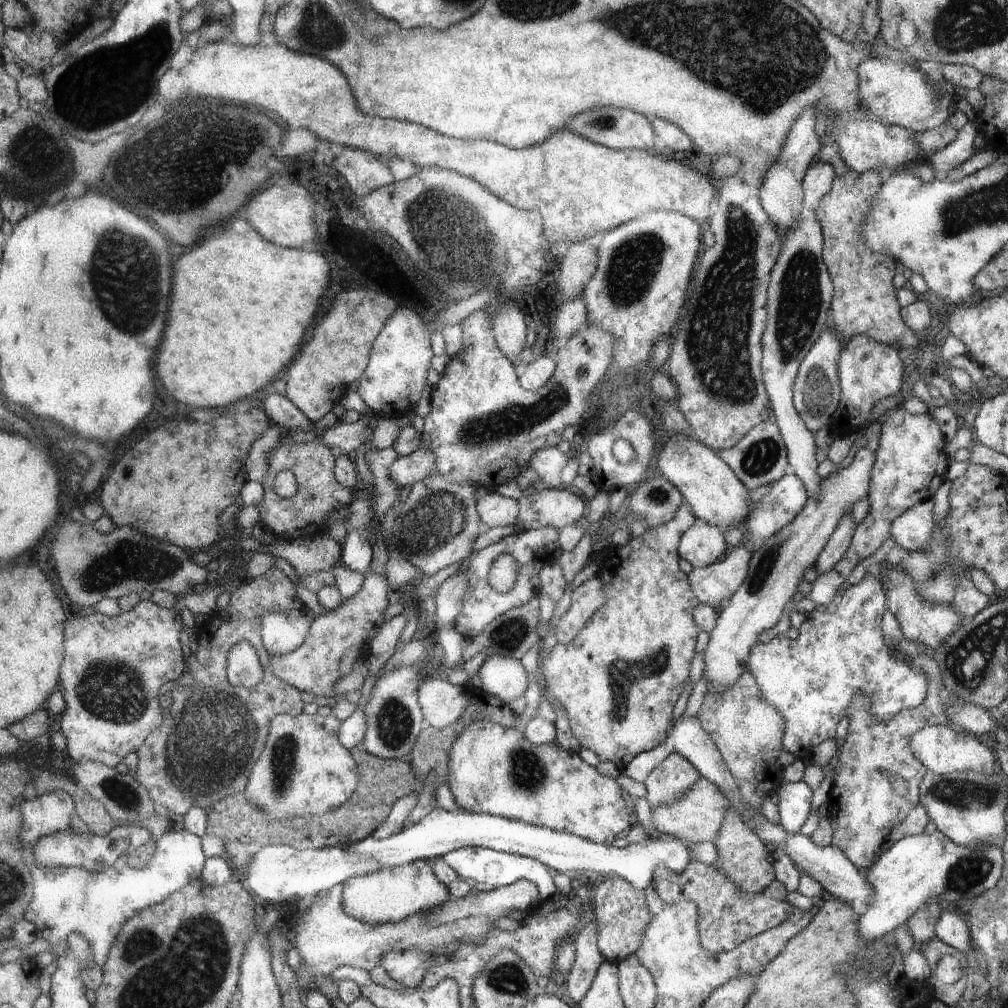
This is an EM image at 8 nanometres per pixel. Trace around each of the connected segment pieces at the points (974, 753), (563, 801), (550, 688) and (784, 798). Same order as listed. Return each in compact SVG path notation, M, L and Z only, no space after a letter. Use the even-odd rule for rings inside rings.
M928 725L921 728L911 736L908 746L911 755L929 773L953 771L990 773L997 765L993 751L985 748L980 738L969 736L953 726Z
M491 720L471 724L453 744L450 757L449 787L457 805L472 812L488 813L537 827L562 831L608 846L619 844L615 838L632 827L633 813L625 807L623 790L617 780L603 776L575 752L563 750L556 741L535 745L519 730L506 728Z
M681 508L678 516L675 516L671 523L660 525L653 529L649 528L645 532L639 532L625 546L615 548L619 557L619 564L613 566L613 571L609 574L602 576L606 597L603 607L598 612L595 612L590 623L587 624L587 627L575 640L567 644L557 642L547 656L539 658L538 671L542 681L541 688L545 688L547 693L565 709L572 734L579 742L580 747L595 753L602 762L614 763L620 772L623 772L638 755L653 752L668 740L669 731L674 728L673 710L675 710L675 704L677 704L677 700L679 700L679 696L681 696L681 692L683 692L683 688L685 688L685 684L687 684L687 680L691 676L689 668L691 668L691 658L695 654L695 636L697 636L694 611L699 603L695 599L694 589L689 582L688 575L679 566L680 555L678 554L678 549L682 537L697 522L693 512L689 513L685 508Z
M802 781L779 785L775 789L778 793L779 802L779 825L789 835L799 833L799 829L810 814L812 791Z

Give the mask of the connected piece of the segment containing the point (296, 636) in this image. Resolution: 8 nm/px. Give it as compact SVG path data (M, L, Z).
M301 606L287 612L265 612L262 616L262 638L273 655L287 655L298 650L309 637L315 618L309 608Z

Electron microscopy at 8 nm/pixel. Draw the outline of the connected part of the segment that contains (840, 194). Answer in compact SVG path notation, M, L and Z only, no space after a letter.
M847 168L844 175L835 175L828 194L825 194L817 204L816 220L820 225L822 235L822 250L820 253L826 272L832 285L830 301L831 320L835 325L837 336L843 334L845 340L856 335L864 335L887 347L894 347L896 351L917 347L920 336L913 333L904 323L896 304L895 288L892 278L895 275L894 262L881 253L870 252L860 236L860 226L864 222L866 209L870 199L878 192L882 176L877 171L855 173Z

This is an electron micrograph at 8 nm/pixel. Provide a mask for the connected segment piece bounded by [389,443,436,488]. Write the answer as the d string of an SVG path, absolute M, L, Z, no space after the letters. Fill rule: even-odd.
M422 443L411 456L399 457L389 469L390 478L400 487L413 486L425 480L434 470L436 455Z

